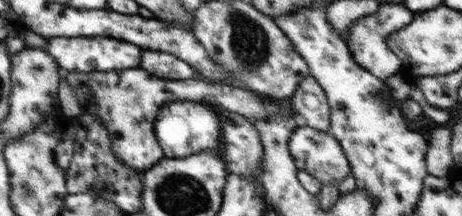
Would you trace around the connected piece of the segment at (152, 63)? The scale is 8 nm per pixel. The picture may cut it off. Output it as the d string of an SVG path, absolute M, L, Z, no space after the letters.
M147 51L147 55L143 55L141 69L151 71L151 75L159 75L161 79L188 80L195 75L195 71L186 61L159 51Z

